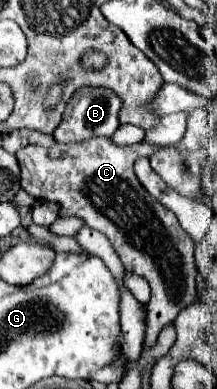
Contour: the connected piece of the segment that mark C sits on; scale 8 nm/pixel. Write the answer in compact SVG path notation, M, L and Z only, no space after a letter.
M92 137L82 143L72 145L60 145L46 149L40 145L28 145L22 147L16 157L20 161L22 169L22 189L35 199L44 199L50 203L56 203L60 207L60 217L78 217L84 221L86 227L96 229L104 233L118 253L120 261L124 263L126 271L132 271L140 277L144 277L150 283L152 299L148 303L148 331L146 331L146 347L152 347L160 329L170 325L178 313L192 305L198 295L198 267L194 263L194 243L188 237L188 233L180 227L176 215L166 209L162 203L158 203L136 179L134 175L134 163L140 157L150 157L154 149L160 149L152 143L136 143L130 147L118 147L110 143L106 137Z

